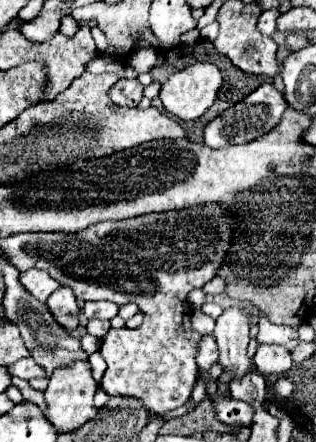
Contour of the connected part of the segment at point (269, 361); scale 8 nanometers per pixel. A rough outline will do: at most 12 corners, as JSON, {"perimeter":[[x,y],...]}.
{"perimeter":[[260,344],[254,364],[260,374],[284,374],[292,366],[288,348]]}

